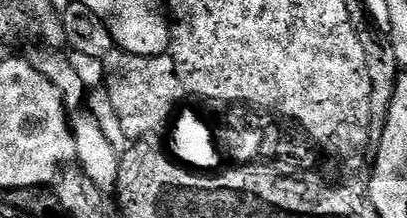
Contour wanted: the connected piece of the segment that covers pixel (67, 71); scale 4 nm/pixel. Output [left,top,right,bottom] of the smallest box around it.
[29,47,121,193]

